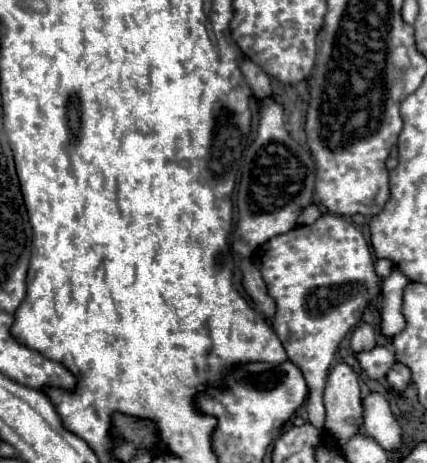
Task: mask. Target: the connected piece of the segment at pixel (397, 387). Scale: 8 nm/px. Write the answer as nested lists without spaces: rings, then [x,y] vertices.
[[[395,363],[395,367],[393,367],[393,369],[389,371],[389,375],[387,375],[387,385],[389,385],[395,393],[403,393],[403,391],[407,389],[409,381],[411,381],[411,371],[409,371],[405,365]]]

